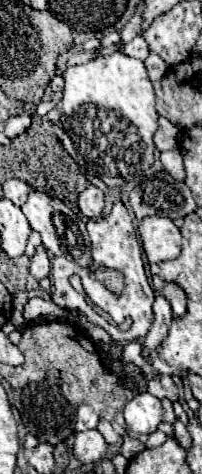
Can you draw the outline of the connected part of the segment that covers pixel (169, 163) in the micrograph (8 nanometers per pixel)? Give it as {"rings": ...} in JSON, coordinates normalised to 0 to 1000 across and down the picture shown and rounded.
{"rings":[[[891,316],[802,321],[802,325],[792,325],[792,338],[802,338],[802,346],[812,346],[812,359],[822,359],[851,376],[871,376],[871,380],[911,380],[911,376],[921,376]]]}

